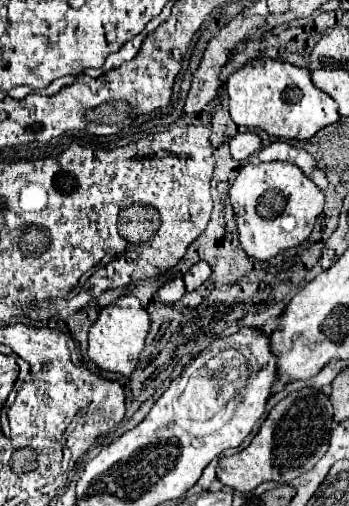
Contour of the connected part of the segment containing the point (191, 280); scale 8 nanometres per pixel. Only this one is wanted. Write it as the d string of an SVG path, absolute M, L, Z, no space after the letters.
M200 261L200 263L192 265L192 267L188 269L188 273L184 275L186 291L194 291L194 289L198 289L198 287L210 277L210 273L212 273L212 269L210 269L210 265L208 265L206 261Z

